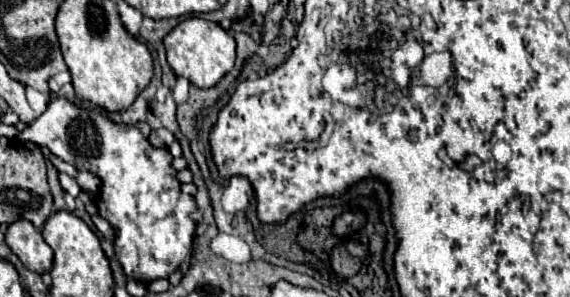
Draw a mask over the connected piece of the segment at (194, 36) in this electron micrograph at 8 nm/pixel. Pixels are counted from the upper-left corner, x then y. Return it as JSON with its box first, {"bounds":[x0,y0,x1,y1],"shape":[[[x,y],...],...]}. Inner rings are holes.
{"bounds":[165,17,235,89],"shape":[[[189,17],[181,21],[171,33],[165,35],[167,61],[175,75],[187,77],[193,85],[209,89],[219,83],[219,79],[229,73],[235,65],[235,39],[213,21],[205,21],[201,17]]]}

